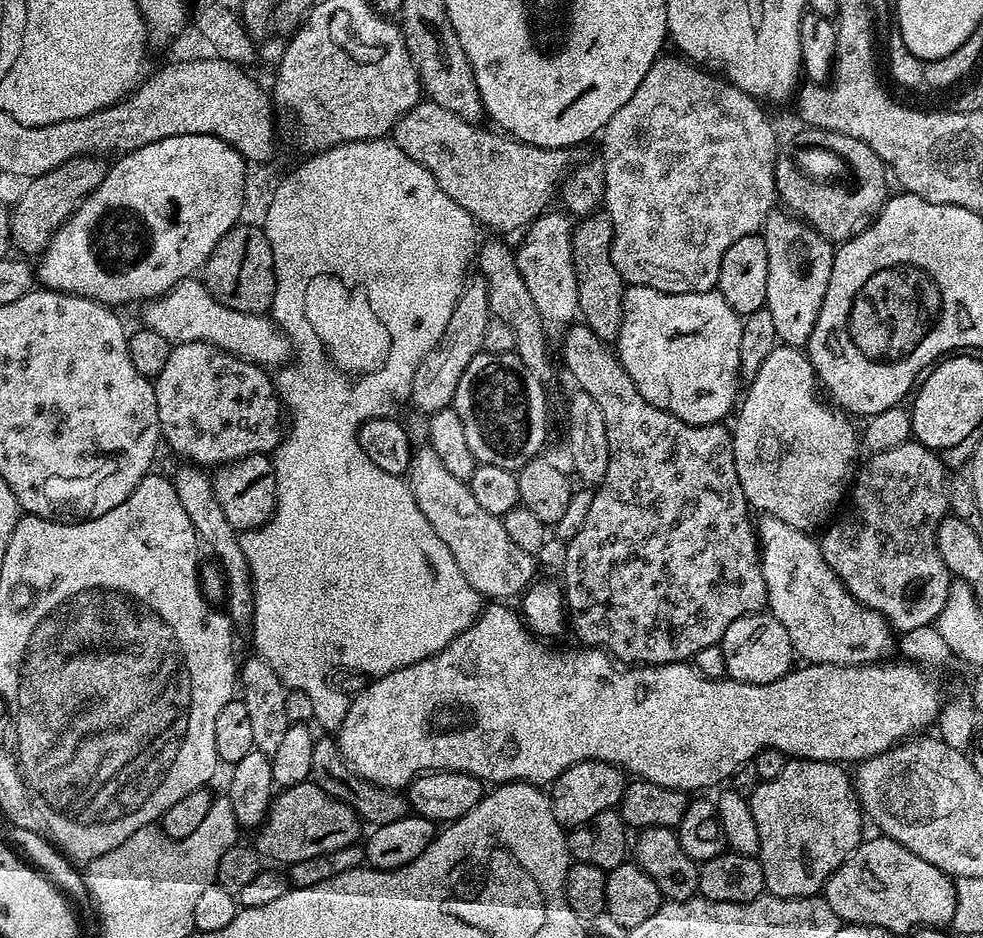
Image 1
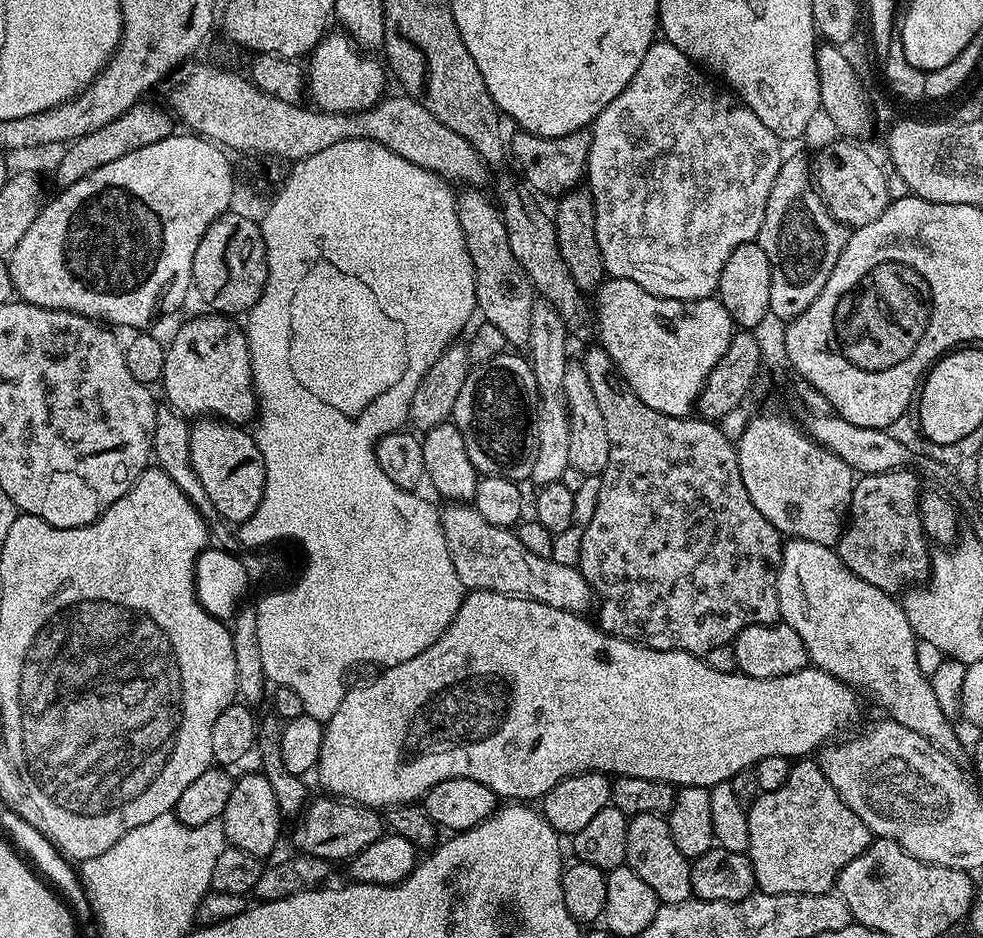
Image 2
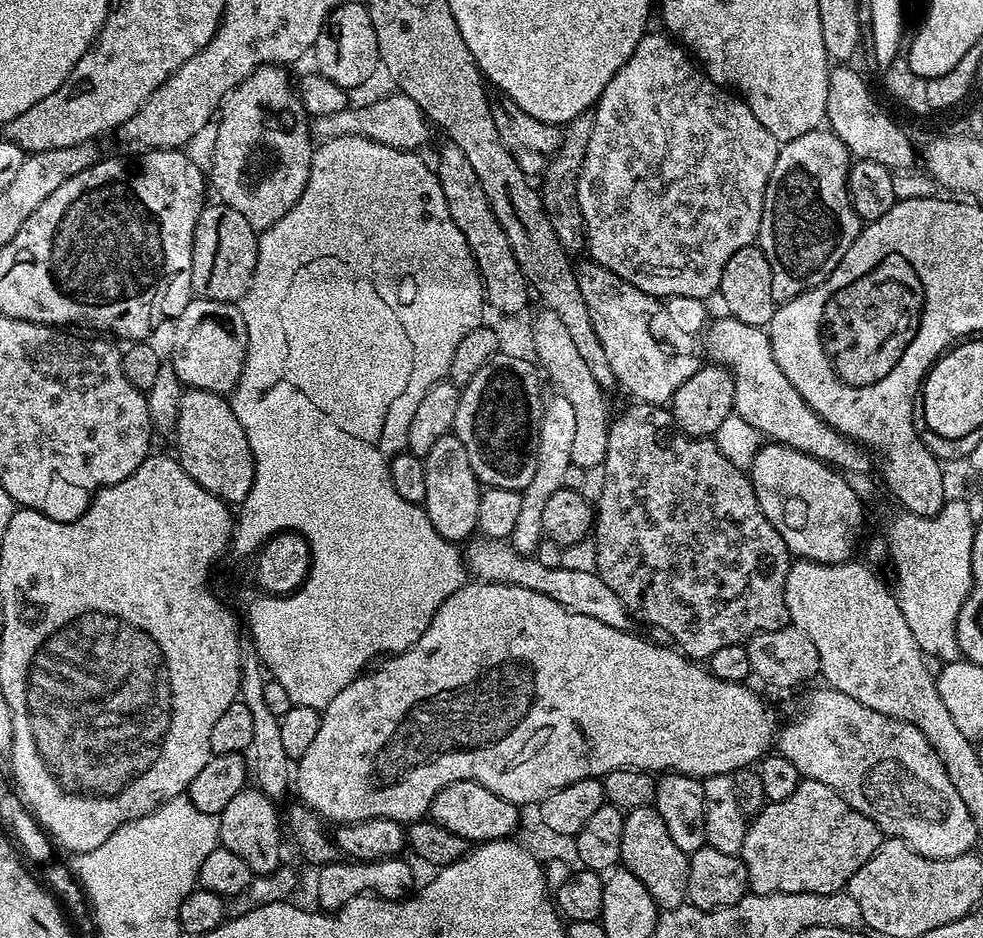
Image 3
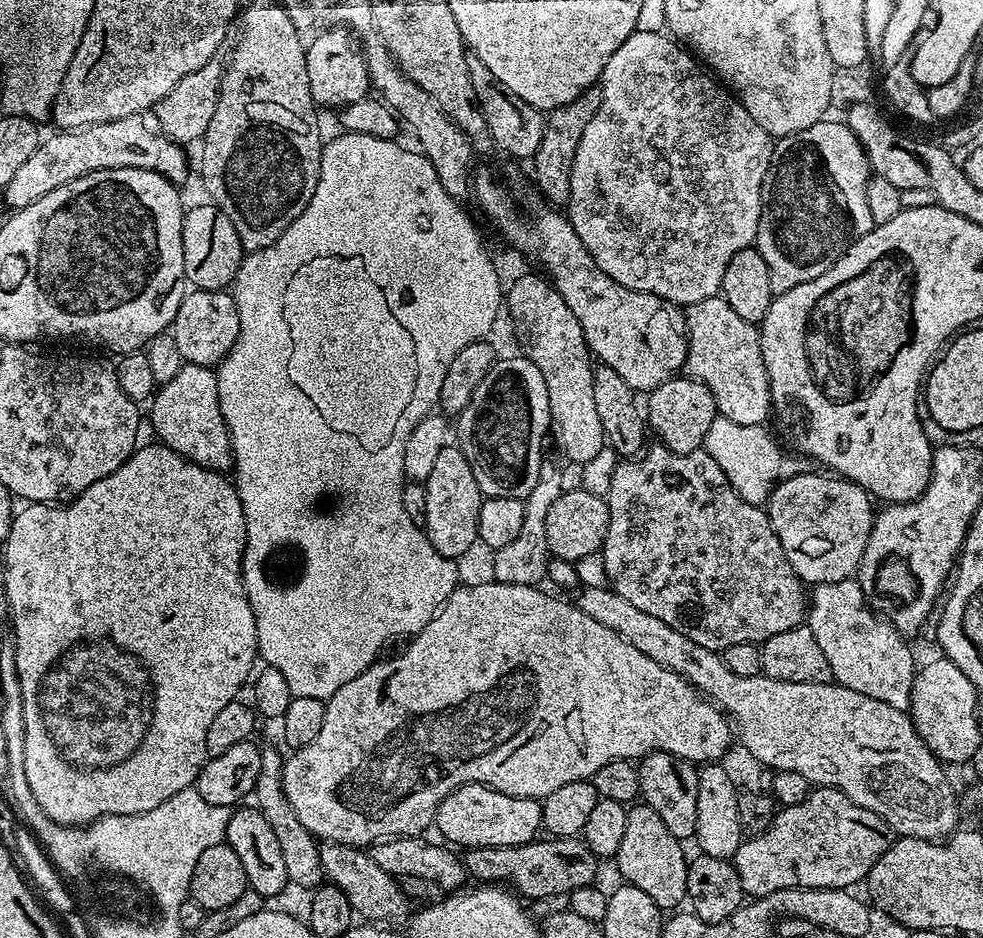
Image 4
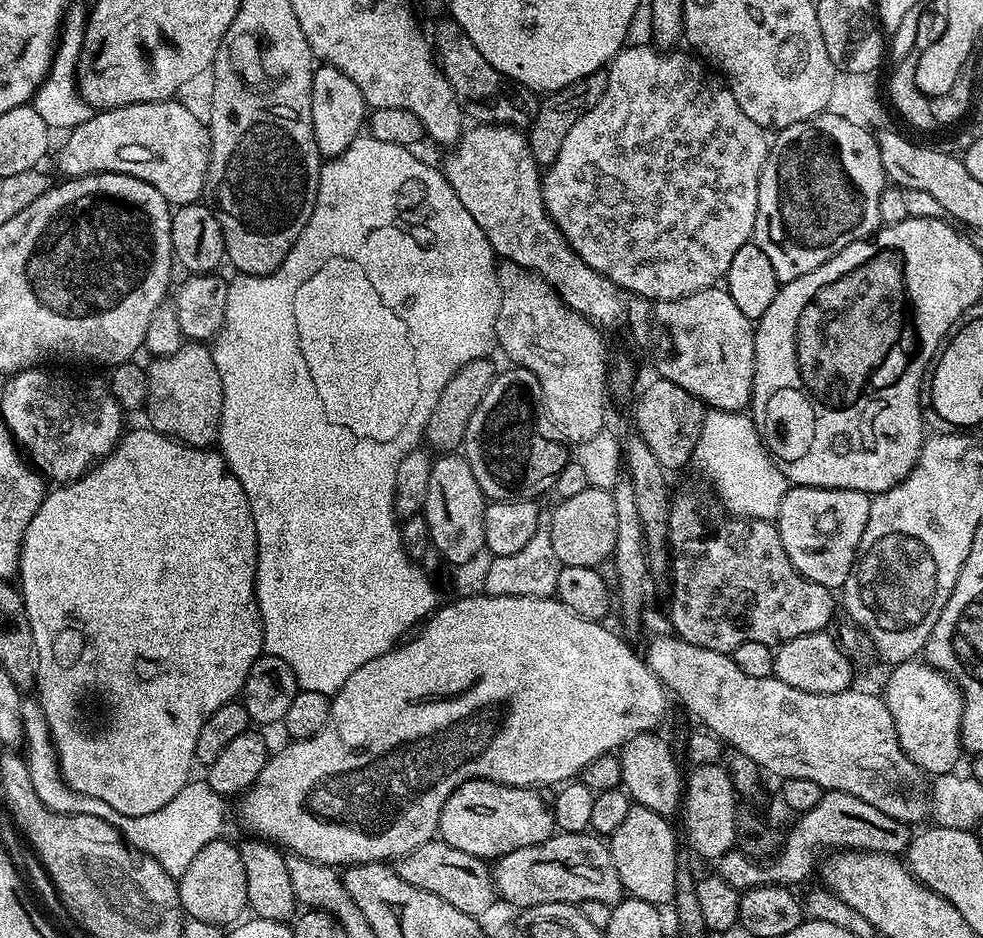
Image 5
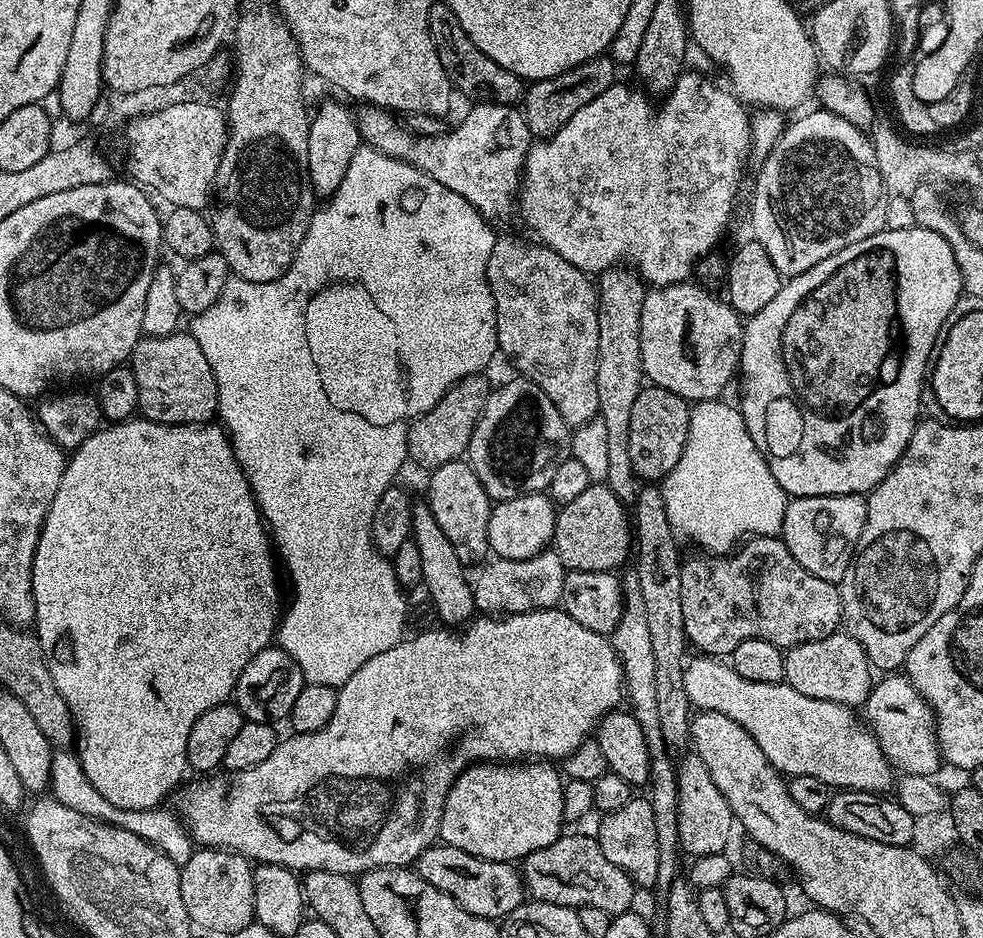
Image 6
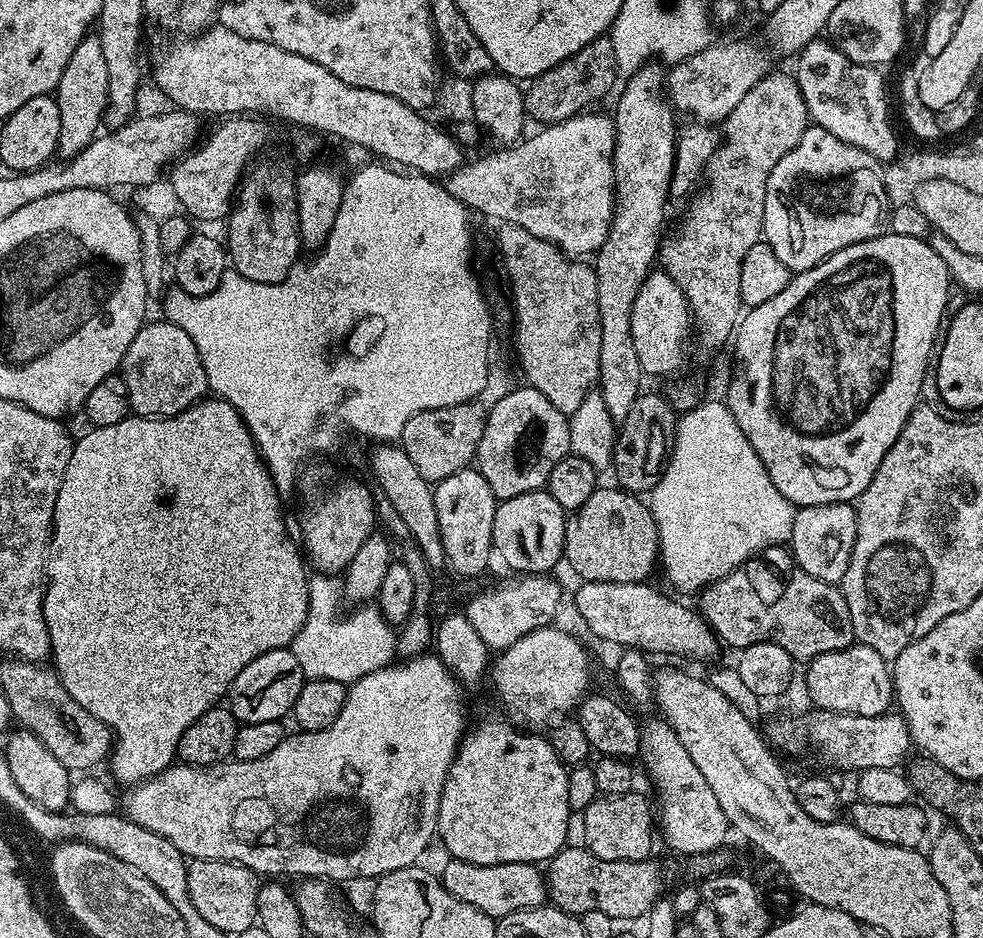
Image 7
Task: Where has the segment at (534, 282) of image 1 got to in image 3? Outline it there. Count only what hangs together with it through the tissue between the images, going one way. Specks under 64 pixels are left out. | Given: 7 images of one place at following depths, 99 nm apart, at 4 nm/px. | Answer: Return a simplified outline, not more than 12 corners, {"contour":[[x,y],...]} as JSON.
{"contour":[[559,394],[540,413],[534,478],[510,538],[531,556],[542,510],[573,464],[574,410]]}

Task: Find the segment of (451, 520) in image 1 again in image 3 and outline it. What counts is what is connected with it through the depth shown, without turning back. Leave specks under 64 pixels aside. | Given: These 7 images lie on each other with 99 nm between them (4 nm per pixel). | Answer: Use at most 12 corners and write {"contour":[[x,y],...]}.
{"contour":[[511,543],[467,545],[473,577],[554,598],[614,630],[634,624],[594,570],[542,566]]}

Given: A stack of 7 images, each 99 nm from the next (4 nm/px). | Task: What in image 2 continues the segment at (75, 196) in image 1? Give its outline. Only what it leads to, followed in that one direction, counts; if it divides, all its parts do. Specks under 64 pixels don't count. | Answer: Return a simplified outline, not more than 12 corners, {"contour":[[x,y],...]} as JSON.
{"contour":[[141,102],[63,149],[60,188],[173,135],[167,107]]}

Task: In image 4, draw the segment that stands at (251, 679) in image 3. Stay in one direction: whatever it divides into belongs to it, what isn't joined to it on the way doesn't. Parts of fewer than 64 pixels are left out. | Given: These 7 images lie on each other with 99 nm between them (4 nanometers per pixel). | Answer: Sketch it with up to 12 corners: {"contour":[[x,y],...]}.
{"contour":[[261,747],[255,807],[270,822],[293,885],[324,880],[315,836],[282,786],[285,757]]}

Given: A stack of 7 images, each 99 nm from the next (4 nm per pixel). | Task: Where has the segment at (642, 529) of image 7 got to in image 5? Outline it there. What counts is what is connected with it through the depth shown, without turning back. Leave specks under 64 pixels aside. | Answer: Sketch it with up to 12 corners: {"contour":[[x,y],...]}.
{"contour":[[612,493],[560,500],[547,525],[563,566],[599,569],[613,555]]}

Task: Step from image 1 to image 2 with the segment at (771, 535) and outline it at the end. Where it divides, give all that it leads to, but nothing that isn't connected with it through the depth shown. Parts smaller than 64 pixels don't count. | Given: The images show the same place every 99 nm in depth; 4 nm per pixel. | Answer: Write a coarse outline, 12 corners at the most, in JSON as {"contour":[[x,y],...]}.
{"contour":[[791,538],[780,620],[809,661],[959,757],[901,601]]}

